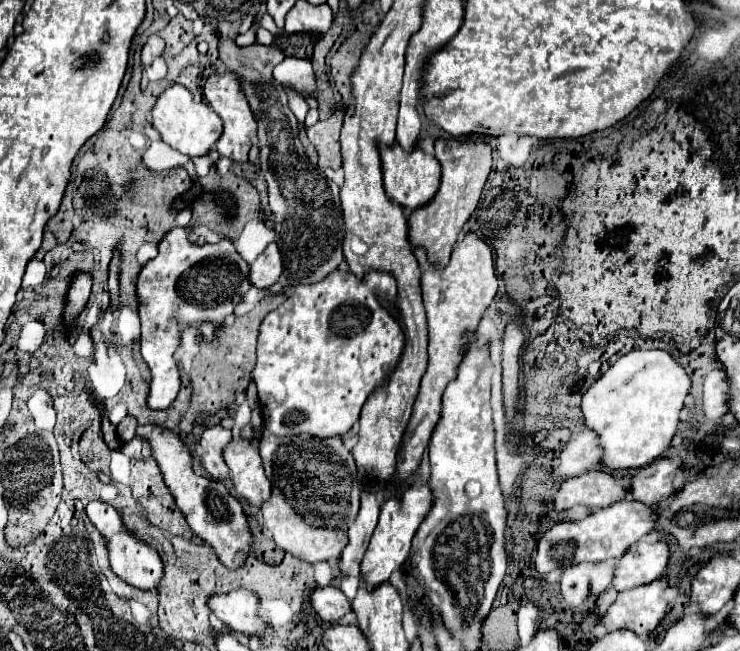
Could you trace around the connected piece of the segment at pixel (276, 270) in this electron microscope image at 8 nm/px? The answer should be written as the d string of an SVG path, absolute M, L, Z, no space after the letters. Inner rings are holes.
M273 243L263 251L263 255L265 255L265 261L255 259L251 263L251 267L249 267L249 281L251 281L253 287L259 287L259 289L271 287L279 279L279 275L283 271L281 255L277 253ZM271 247L273 247L273 251L271 251Z

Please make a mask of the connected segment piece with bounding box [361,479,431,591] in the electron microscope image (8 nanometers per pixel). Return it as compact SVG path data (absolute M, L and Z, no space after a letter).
M417 479L411 487L403 491L401 499L391 497L383 503L379 523L371 535L369 547L361 561L361 579L365 581L367 591L373 591L381 583L389 581L389 575L405 563L405 559L409 557L415 529L419 527L419 521L423 521L423 515L427 515L427 509L431 509L431 491L427 489L427 479Z

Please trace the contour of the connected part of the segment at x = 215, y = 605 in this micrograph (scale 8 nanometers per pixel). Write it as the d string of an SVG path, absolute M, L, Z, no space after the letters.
M237 589L229 593L213 593L207 599L207 607L211 609L213 615L217 615L233 629L249 631L249 633L263 629L263 623L257 617L257 603L259 597L245 589Z

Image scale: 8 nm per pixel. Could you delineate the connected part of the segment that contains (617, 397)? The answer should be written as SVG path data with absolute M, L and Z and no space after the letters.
M635 349L627 355L623 355L621 359L617 359L581 397L583 425L597 433L601 449L603 449L601 465L607 467L609 471L639 469L639 467L655 461L661 453L665 453L677 431L679 411L689 393L689 387L691 387L689 375L667 351Z

